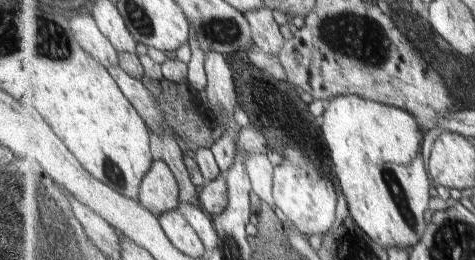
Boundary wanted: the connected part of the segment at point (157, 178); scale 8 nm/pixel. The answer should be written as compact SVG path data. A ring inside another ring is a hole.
M163 159L155 160L148 176L144 176L139 201L158 217L179 208L178 182Z

